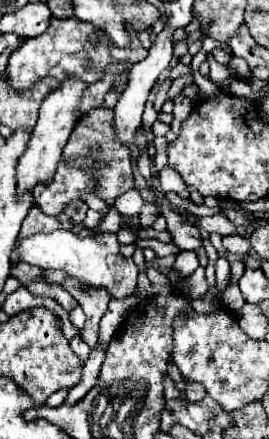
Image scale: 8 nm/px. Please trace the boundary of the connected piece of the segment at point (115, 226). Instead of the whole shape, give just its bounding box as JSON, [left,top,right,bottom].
[92,207,122,234]

